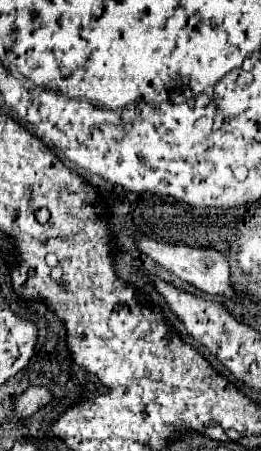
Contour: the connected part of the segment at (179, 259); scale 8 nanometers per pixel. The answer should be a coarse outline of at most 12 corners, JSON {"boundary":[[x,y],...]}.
{"boundary":[[139,235],[139,249],[179,279],[235,303],[241,293],[215,249]]}

